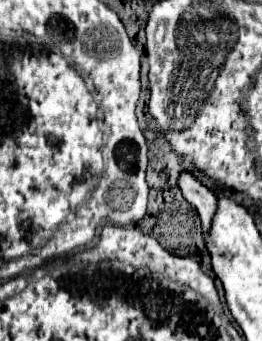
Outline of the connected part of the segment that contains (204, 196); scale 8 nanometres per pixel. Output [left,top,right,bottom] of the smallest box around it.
[178,170,216,236]

